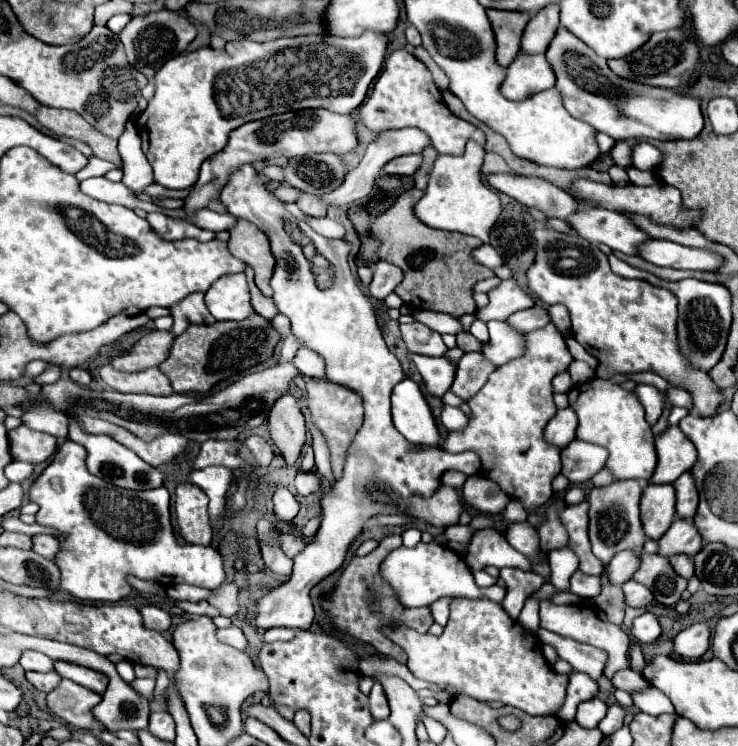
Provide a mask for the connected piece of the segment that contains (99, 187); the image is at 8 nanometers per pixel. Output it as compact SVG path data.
M100 176L100 178L88 178L88 180L82 180L80 184L82 192L96 198L96 200L102 200L102 202L108 202L108 204L122 204L126 208L142 208L146 212L164 212L172 218L180 218L184 216L184 210L162 210L160 206L154 206L152 202L140 202L134 192L130 188L126 188L122 182L110 182L108 178Z

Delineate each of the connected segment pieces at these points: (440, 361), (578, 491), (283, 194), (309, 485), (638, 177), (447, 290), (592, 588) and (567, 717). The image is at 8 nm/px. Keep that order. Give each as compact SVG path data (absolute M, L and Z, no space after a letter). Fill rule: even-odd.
M410 354L412 362L416 364L418 372L424 378L424 384L430 394L442 396L450 390L454 376L456 376L456 366L458 362L450 358L434 358L434 356L422 356L422 354Z
M573 485L565 491L563 498L568 505L577 504L585 500L585 493L579 486Z
M276 188L276 190L272 190L282 202L288 202L288 204L294 204L296 200L298 200L298 196L300 196L300 192L296 190L296 188Z
M298 470L296 474L296 490L300 496L308 496L312 492L320 490L320 476L316 472L304 472Z
M634 167L628 168L627 174L629 177L629 181L637 186L651 186L658 182L658 179L653 173L653 171L641 171Z
M412 188L404 192L390 210L372 220L372 234L382 242L378 258L388 260L404 270L404 280L396 288L396 294L404 300L404 304L412 308L448 312L456 318L476 312L476 302L472 298L474 284L494 276L492 270L480 266L472 258L472 250L484 242L468 234L432 230L430 226L424 226L424 222L420 222L414 214L414 206L422 196L424 190Z
M576 570L570 578L570 586L568 586L566 592L578 594L582 598L594 598L594 596L600 594L600 578Z
M572 672L570 674L570 682L568 682L568 692L566 692L566 700L564 706L558 710L558 718L562 722L572 722L576 716L576 708L580 702L586 702L590 698L594 698L598 692L598 684L588 678L588 674L580 674L580 672Z

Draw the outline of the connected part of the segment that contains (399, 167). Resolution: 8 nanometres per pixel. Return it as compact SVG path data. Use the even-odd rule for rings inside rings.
M408 154L408 156L400 156L400 158L394 158L392 162L388 162L384 166L384 172L386 174L406 174L406 176L412 176L418 166L422 164L422 154Z

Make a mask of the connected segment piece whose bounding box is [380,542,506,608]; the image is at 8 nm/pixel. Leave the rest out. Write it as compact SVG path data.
M420 542L414 548L406 548L406 546L396 548L382 562L380 574L394 588L398 602L404 604L406 608L430 606L438 598L456 598L456 596L474 598L474 600L476 598L488 598L494 602L502 602L502 598L506 594L506 588L502 588L498 584L494 584L490 588L478 588L474 584L474 576L472 576L470 568L462 560L462 556L456 554L454 550L450 550L448 546L436 544L436 542L430 542L430 544Z

